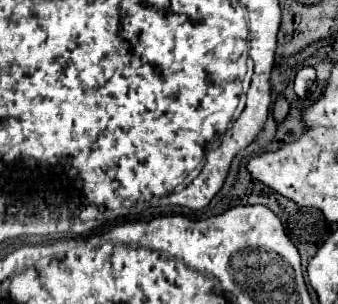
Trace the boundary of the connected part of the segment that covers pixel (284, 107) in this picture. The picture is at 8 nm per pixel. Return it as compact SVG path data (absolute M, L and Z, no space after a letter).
M278 95L276 103L274 103L274 119L276 119L276 123L280 123L286 117L286 113L288 113L288 101L286 101L284 95Z

